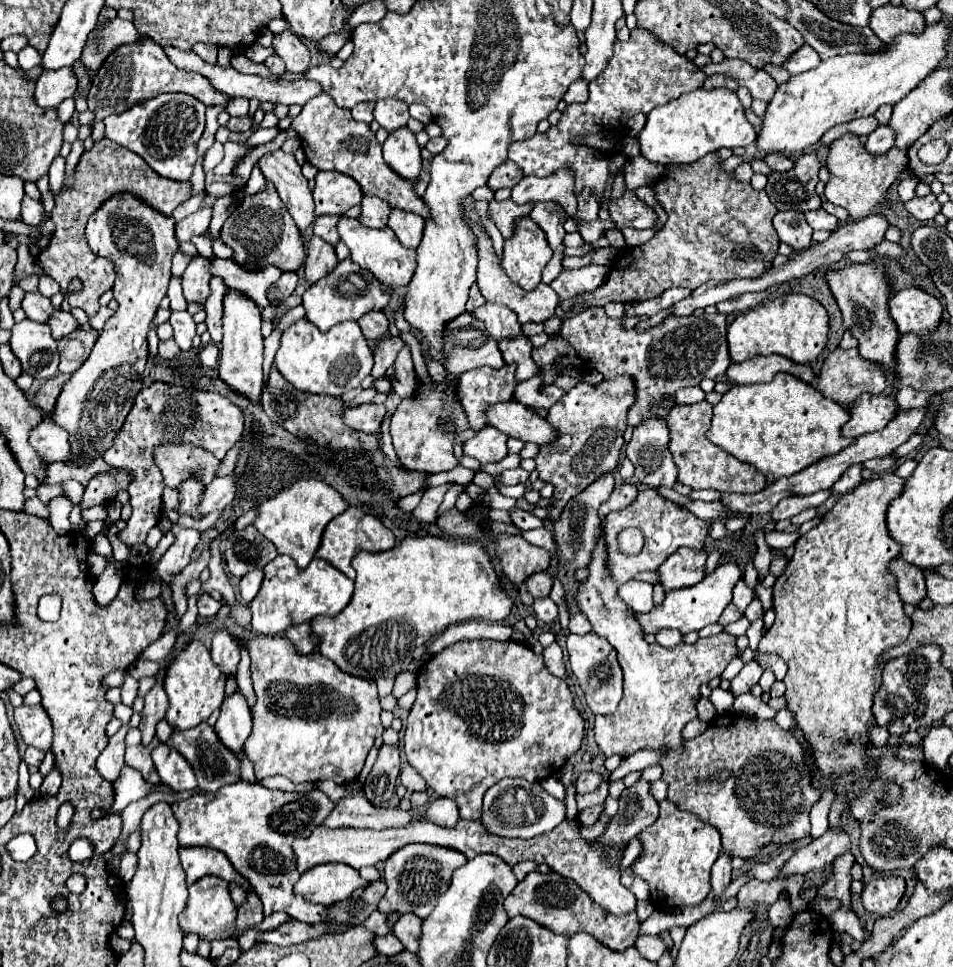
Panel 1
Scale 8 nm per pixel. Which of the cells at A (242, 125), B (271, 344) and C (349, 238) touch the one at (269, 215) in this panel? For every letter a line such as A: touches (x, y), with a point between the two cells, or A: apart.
A: apart
B: apart
C: apart

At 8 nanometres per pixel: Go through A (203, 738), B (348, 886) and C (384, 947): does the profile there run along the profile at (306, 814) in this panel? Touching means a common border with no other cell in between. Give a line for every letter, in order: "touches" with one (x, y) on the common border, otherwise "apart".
A: touches (220, 787)
B: touches (304, 897)
C: apart

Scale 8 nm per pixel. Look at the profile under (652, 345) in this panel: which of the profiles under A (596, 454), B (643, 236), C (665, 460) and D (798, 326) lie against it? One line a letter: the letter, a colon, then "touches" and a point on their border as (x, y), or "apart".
A: touches (635, 392)
B: apart
C: touches (643, 421)
D: touches (727, 345)

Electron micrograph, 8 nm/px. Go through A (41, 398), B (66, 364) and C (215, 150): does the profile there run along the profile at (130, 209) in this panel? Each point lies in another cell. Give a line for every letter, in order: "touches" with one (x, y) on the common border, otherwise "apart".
A: touches (59, 394)
B: touches (87, 356)
C: apart

